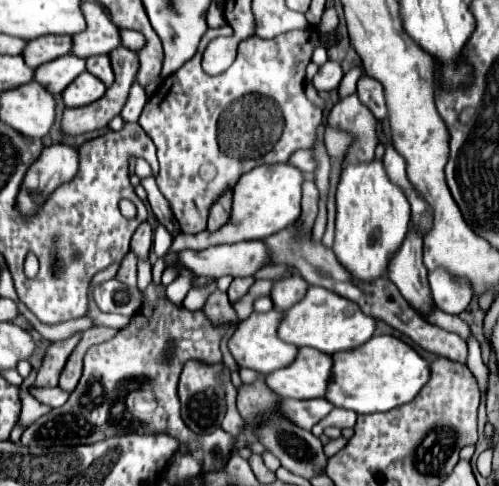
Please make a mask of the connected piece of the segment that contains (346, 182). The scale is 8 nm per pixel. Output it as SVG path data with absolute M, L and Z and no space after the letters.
M380 161L348 165L342 171L336 189L336 237L332 251L346 271L368 283L386 275L386 263L390 263L390 255L398 251L398 243L406 237L408 223L410 203L402 189L388 179Z

